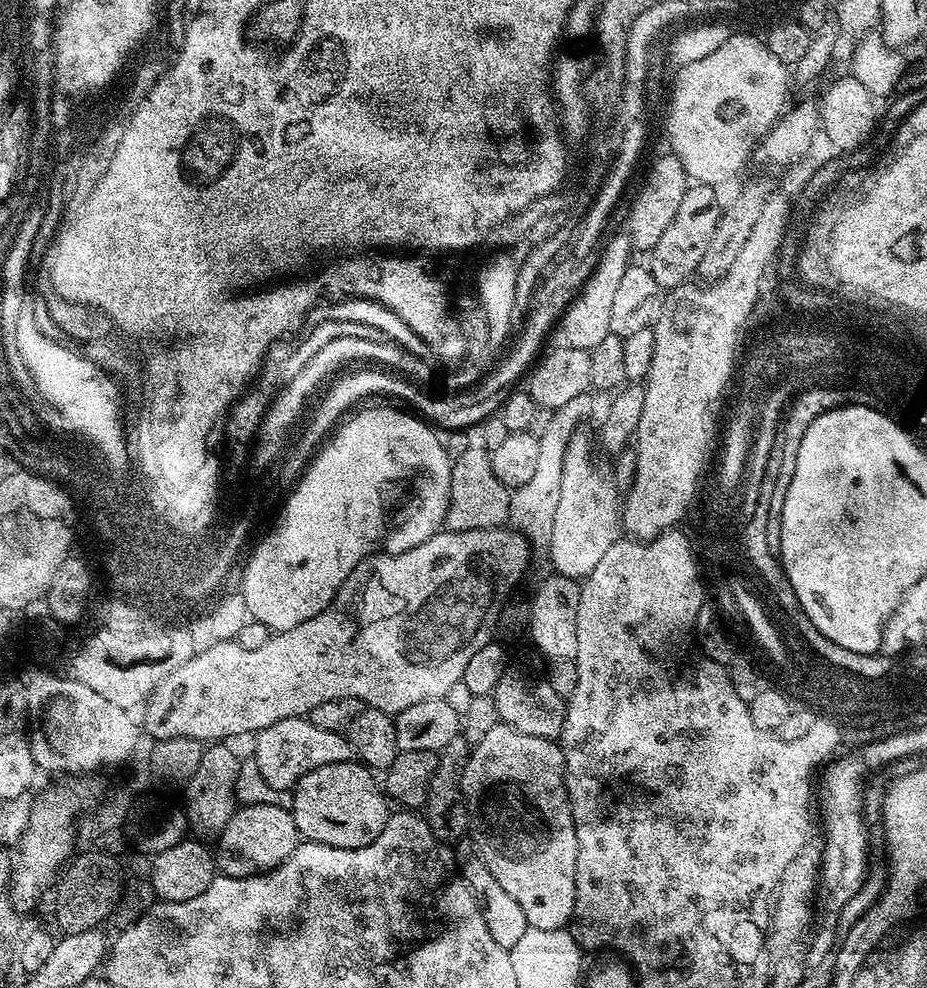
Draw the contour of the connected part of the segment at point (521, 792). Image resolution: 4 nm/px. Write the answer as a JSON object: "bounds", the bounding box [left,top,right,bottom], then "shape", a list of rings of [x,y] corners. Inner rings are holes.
{"bounds":[460,722,578,930],"shape":[[[503,722],[496,724],[494,730],[486,733],[486,738],[478,742],[468,753],[468,760],[464,764],[464,776],[460,780],[464,787],[464,801],[468,803],[468,830],[470,833],[470,843],[475,855],[494,874],[494,882],[518,902],[518,907],[522,914],[526,914],[528,927],[538,930],[558,930],[568,928],[573,923],[574,902],[576,901],[576,867],[578,866],[578,838],[574,834],[574,818],[572,817],[572,807],[568,797],[568,787],[564,781],[564,755],[556,740],[546,738],[534,738],[534,734],[522,734],[514,730],[510,725]]]}

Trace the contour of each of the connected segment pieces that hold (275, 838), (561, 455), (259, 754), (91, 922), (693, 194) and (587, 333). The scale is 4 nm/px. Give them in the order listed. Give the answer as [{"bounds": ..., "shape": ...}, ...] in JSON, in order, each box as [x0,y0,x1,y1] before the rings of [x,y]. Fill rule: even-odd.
[{"bounds":[215,805,302,876],"shape":[[[246,805],[237,807],[226,830],[218,837],[220,852],[215,857],[216,867],[226,876],[258,876],[276,868],[290,854],[302,837],[294,826],[291,811],[274,805]]]},{"bounds":[510,394,592,549],"shape":[[[585,394],[566,402],[566,406],[555,409],[539,433],[538,442],[538,474],[526,482],[526,486],[518,486],[510,498],[511,527],[521,532],[533,549],[547,549],[550,542],[550,530],[554,530],[554,513],[558,511],[558,497],[562,495],[562,461],[566,458],[566,446],[570,438],[581,427],[580,424],[592,412],[591,395]]]},{"bounds":[251,716,354,790],"shape":[[[302,716],[282,718],[274,726],[266,726],[255,733],[256,745],[252,748],[251,763],[256,765],[258,774],[276,790],[291,790],[310,770],[318,766],[330,766],[334,762],[352,760],[354,753],[352,743],[343,732],[318,730],[314,722]]]},{"bounds":[56,850,122,934],"shape":[[[89,850],[81,854],[73,855],[66,867],[59,873],[56,888],[56,924],[64,934],[82,934],[82,930],[100,928],[103,920],[107,921],[111,917],[116,903],[120,897],[122,879],[120,872],[116,869],[117,861],[113,857],[104,855],[103,852]]]},{"bounds":[646,185,722,290],"shape":[[[689,185],[673,221],[648,253],[650,260],[647,259],[646,266],[662,290],[677,288],[695,275],[696,268],[702,262],[720,221],[722,203],[718,200],[717,192],[719,191],[713,185]]]},{"bounds":[555,235,634,352],"shape":[[[627,235],[616,236],[604,248],[604,253],[599,253],[596,260],[596,268],[584,288],[576,295],[576,299],[568,305],[564,315],[555,325],[555,335],[560,335],[559,343],[563,346],[574,346],[574,350],[586,350],[591,352],[602,338],[612,335],[610,330],[611,310],[613,309],[613,297],[616,296],[618,285],[621,283],[629,265],[633,263],[634,249],[631,239]]]}]

